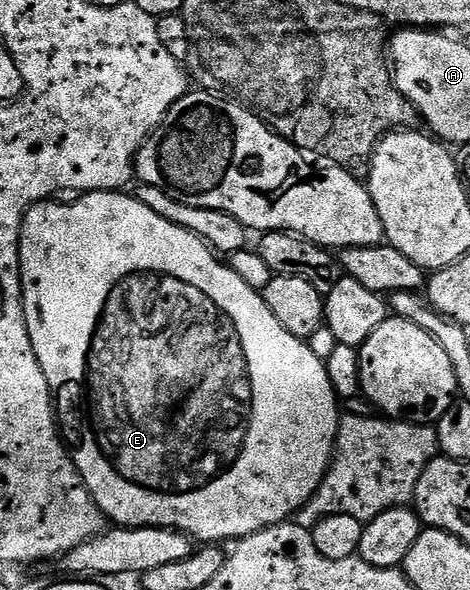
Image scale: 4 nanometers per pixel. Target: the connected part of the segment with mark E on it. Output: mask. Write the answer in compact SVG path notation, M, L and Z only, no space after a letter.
M126 191L117 192L89 192L80 195L79 200L73 206L61 206L54 202L40 202L23 215L23 225L19 231L19 277L23 279L23 313L29 330L29 338L33 350L37 354L37 362L41 362L41 370L49 382L53 393L53 407L57 413L57 428L61 433L61 439L75 463L75 469L87 487L88 492L95 500L95 505L108 521L119 526L128 528L173 528L176 532L185 532L195 542L223 542L219 540L231 540L238 542L245 536L252 536L254 532L260 532L266 528L272 528L274 524L282 524L290 521L295 513L301 511L313 498L313 494L321 486L323 477L331 466L331 458L335 450L335 436L339 432L341 419L340 401L337 399L333 386L329 382L329 374L324 360L317 358L313 350L309 350L306 340L299 340L277 318L273 318L273 310L265 306L262 295L255 292L212 249L208 248L199 237L189 230L153 214L149 206L145 206L134 195L126 196Z

